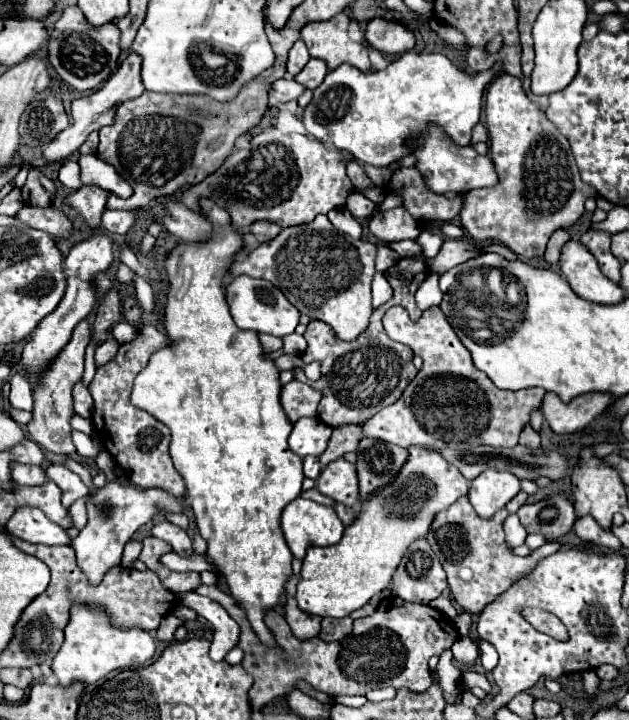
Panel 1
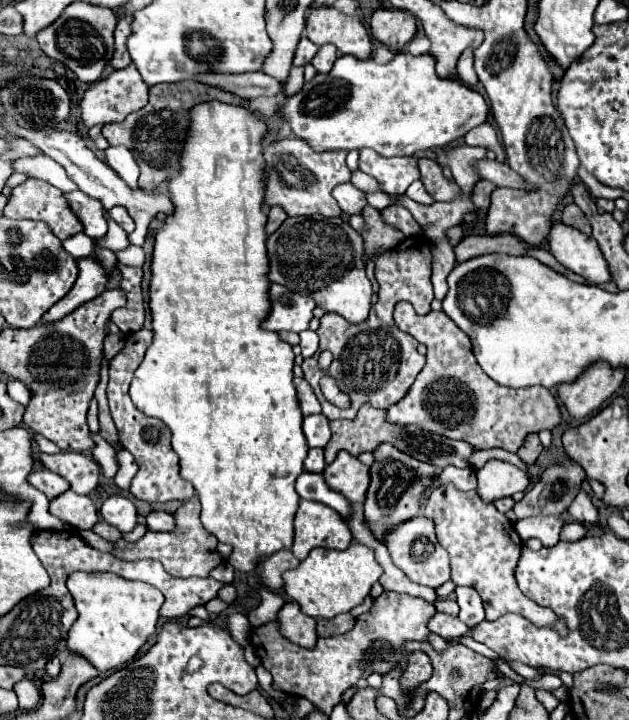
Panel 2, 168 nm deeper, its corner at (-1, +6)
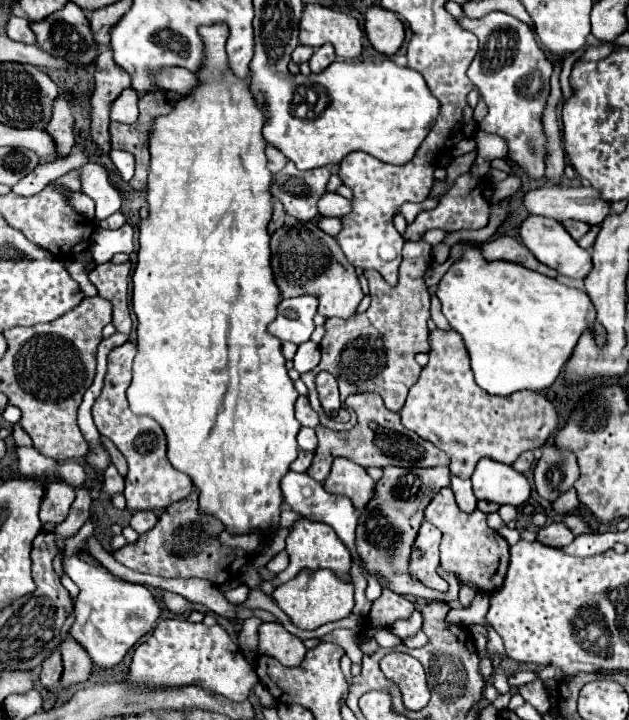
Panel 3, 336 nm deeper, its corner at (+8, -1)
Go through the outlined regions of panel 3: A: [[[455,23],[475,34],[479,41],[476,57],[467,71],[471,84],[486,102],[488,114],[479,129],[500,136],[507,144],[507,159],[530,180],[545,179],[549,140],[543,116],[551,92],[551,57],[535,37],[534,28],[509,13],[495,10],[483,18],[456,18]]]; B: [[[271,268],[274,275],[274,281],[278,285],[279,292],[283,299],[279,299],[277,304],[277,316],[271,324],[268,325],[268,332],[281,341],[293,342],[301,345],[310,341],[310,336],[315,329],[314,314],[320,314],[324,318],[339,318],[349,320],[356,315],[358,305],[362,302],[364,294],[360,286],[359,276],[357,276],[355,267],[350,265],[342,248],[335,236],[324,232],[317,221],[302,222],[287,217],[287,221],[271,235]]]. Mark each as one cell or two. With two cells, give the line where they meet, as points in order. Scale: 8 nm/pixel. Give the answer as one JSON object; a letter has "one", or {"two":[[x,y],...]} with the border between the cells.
{"A":"one","B":{"two":[[283,298],[301,294],[312,295],[317,300],[317,311]]}}

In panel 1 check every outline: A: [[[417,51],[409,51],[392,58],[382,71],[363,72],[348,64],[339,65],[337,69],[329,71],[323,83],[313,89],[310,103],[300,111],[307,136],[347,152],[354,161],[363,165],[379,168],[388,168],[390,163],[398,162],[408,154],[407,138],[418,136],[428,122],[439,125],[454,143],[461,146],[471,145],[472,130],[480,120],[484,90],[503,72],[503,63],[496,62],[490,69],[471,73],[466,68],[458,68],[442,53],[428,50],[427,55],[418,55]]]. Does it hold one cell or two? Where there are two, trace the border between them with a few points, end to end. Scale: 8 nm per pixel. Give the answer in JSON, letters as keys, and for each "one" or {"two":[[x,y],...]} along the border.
{"A":"one"}

